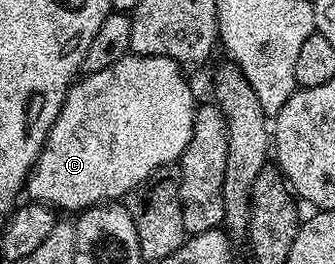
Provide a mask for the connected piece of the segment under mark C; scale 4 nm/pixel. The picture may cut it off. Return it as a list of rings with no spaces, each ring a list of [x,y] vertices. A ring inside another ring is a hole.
[[[128,54],[120,58],[120,62],[112,62],[108,70],[75,79],[48,134],[46,145],[26,177],[25,195],[39,204],[49,204],[58,210],[67,208],[71,214],[77,214],[93,204],[125,197],[160,166],[181,161],[194,133],[196,111],[194,92],[186,76],[184,69],[172,58]]]

